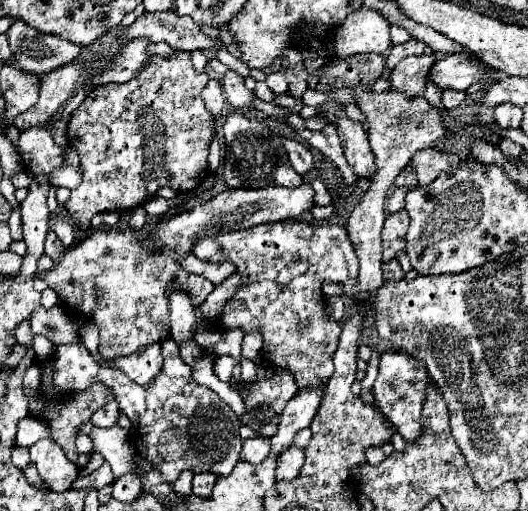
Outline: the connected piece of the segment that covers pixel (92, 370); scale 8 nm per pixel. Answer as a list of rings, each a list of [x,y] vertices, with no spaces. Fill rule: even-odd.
[[[165,339],[161,343],[165,363],[157,377],[145,385],[129,381],[121,371],[101,367],[93,361],[83,343],[61,345],[55,351],[53,385],[61,391],[87,389],[93,383],[103,383],[113,389],[119,409],[131,419],[129,437],[141,457],[145,457],[153,467],[157,467],[165,481],[175,483],[181,471],[191,473],[215,473],[229,475],[239,461],[241,437],[239,419],[233,409],[211,389],[197,385],[191,377],[191,367],[179,357],[175,341]]]

